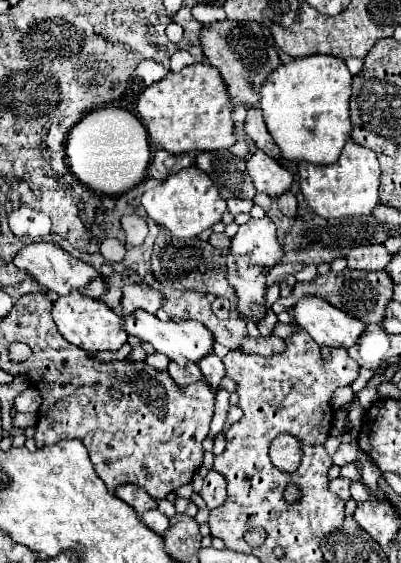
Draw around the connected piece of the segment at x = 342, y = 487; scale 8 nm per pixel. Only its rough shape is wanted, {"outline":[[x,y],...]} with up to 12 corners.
{"outline":[[338,477],[330,481],[330,491],[344,501],[350,499],[352,479]]}

